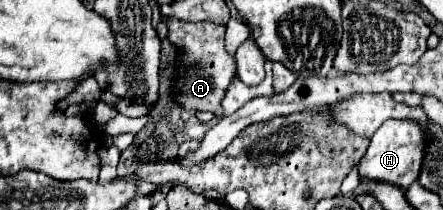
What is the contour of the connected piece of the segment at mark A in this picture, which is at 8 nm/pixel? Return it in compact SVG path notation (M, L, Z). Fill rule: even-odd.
M170 19L168 23L168 39L184 49L184 57L180 59L178 81L174 85L174 95L188 109L196 111L212 111L214 115L222 115L220 101L230 85L230 79L236 75L234 59L224 51L224 33L226 27L216 23L186 23L180 19Z

